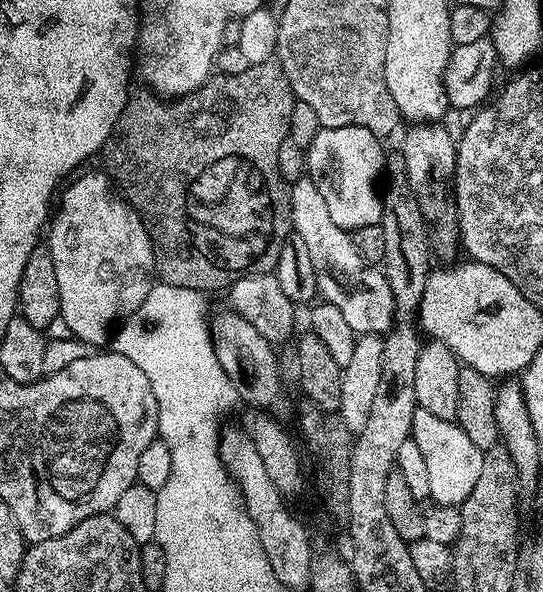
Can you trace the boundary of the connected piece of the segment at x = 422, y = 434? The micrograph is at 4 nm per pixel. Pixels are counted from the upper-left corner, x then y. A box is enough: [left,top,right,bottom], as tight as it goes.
[411,407,482,505]

